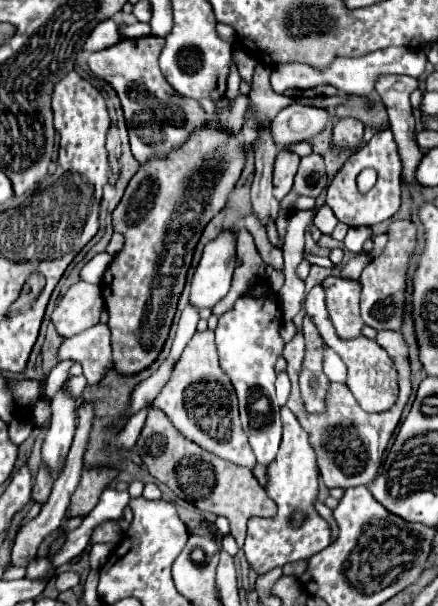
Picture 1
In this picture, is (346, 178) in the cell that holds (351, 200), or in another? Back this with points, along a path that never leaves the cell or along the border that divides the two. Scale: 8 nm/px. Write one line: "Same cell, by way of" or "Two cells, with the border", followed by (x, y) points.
Same cell, by way of (347, 189)

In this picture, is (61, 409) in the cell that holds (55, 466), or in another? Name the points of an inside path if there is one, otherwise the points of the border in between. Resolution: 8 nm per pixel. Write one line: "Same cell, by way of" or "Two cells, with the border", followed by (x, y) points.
Same cell, by way of (53, 463)

